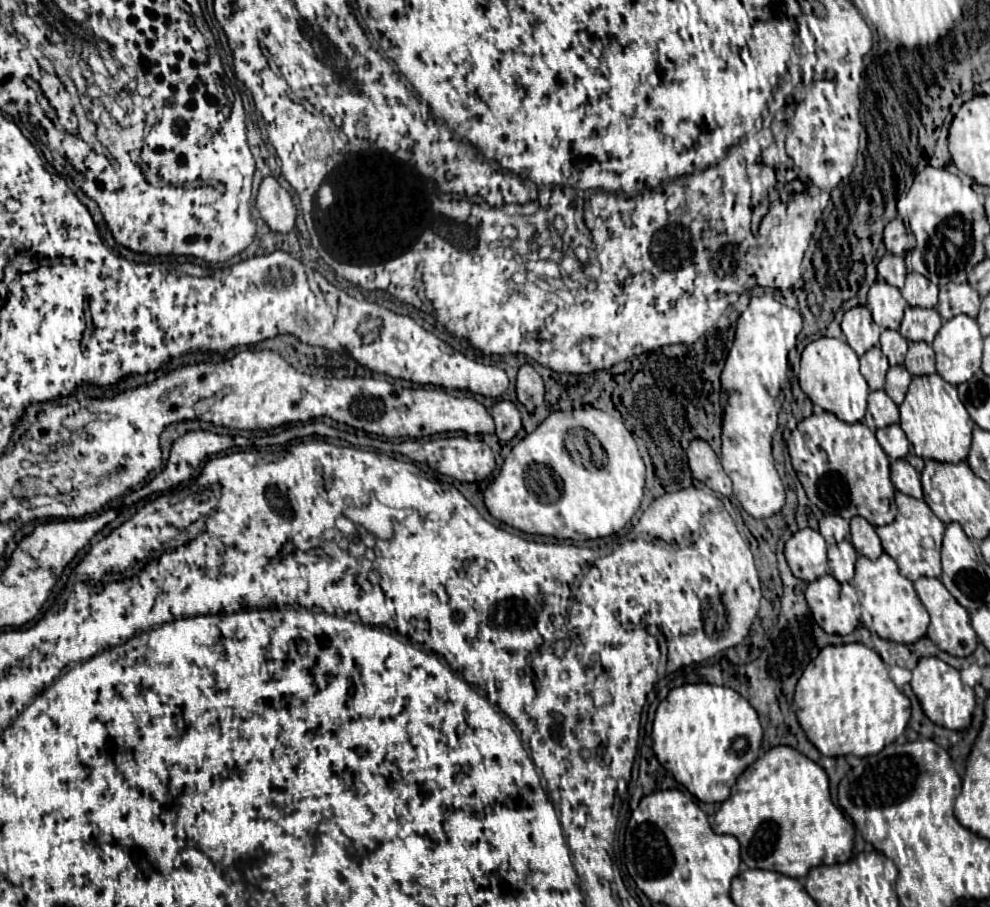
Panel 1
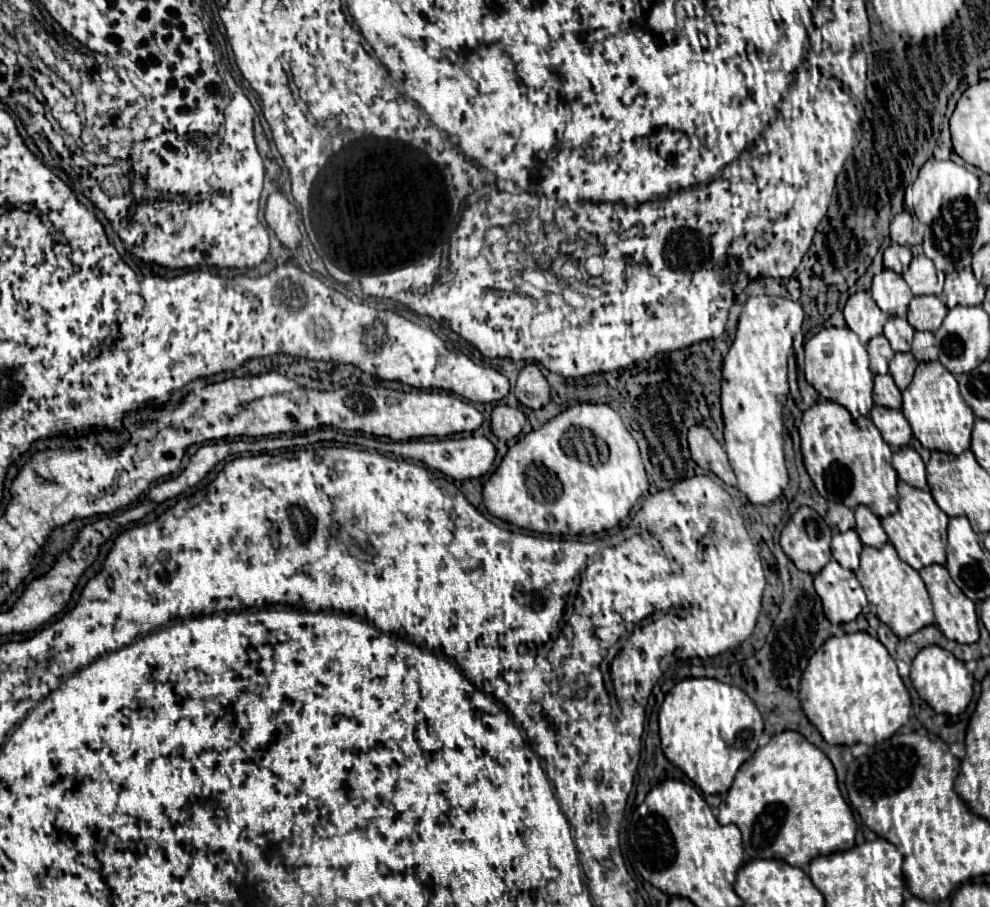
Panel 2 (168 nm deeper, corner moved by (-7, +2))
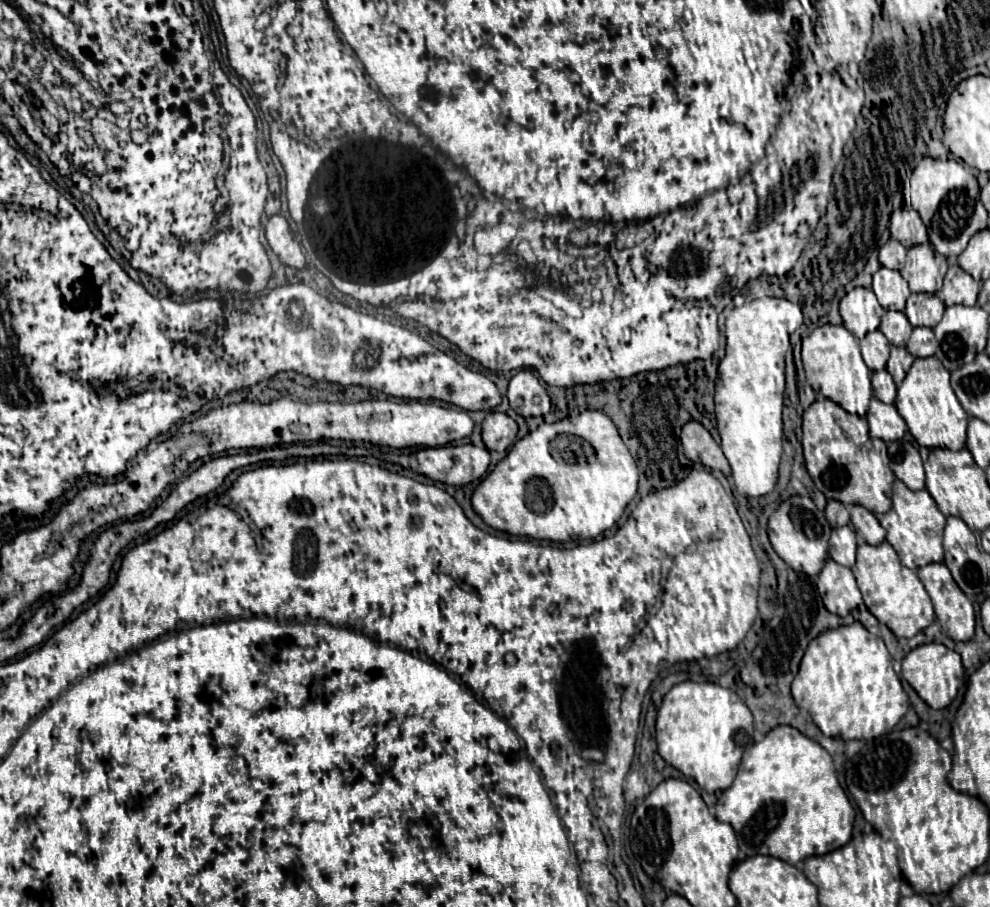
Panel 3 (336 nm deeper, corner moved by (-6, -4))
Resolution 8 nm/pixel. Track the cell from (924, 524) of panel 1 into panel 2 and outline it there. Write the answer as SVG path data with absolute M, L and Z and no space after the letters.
M899 482L899 510L881 520L883 530L889 536L889 542L895 546L899 558L911 568L921 570L931 564L945 564L945 544L947 544L947 522L949 516L937 508L933 496L927 490L913 488L905 482Z

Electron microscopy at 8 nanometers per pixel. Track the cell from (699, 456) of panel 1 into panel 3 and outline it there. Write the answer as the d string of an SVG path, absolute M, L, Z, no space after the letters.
M690 420L682 426L682 446L684 446L684 456L690 458L692 462L700 462L710 470L720 470L722 474L730 476L730 466L726 456L722 454L720 446L714 442L710 432L696 420Z

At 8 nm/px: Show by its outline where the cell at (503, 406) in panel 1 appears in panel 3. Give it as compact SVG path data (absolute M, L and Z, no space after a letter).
M488 412L482 422L482 440L492 452L506 452L506 448L516 440L516 422L502 412Z

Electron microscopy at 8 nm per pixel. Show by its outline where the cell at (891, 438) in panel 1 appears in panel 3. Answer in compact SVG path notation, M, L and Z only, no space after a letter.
M876 398L870 402L868 410L868 424L870 424L870 434L876 438L882 438L884 442L894 442L904 436L906 432L906 422L898 414L894 404L884 404Z

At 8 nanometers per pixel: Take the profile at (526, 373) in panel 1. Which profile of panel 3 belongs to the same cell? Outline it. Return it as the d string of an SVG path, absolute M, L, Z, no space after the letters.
M522 370L510 380L506 396L510 408L524 418L544 416L550 410L550 398L546 394L546 388L530 370Z

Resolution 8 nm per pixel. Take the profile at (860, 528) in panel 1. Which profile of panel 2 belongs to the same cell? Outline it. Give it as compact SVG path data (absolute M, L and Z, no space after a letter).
M857 506L855 520L857 520L855 530L857 530L857 534L859 534L859 538L865 546L881 548L881 546L887 544L887 534L881 528L879 518L867 506Z

